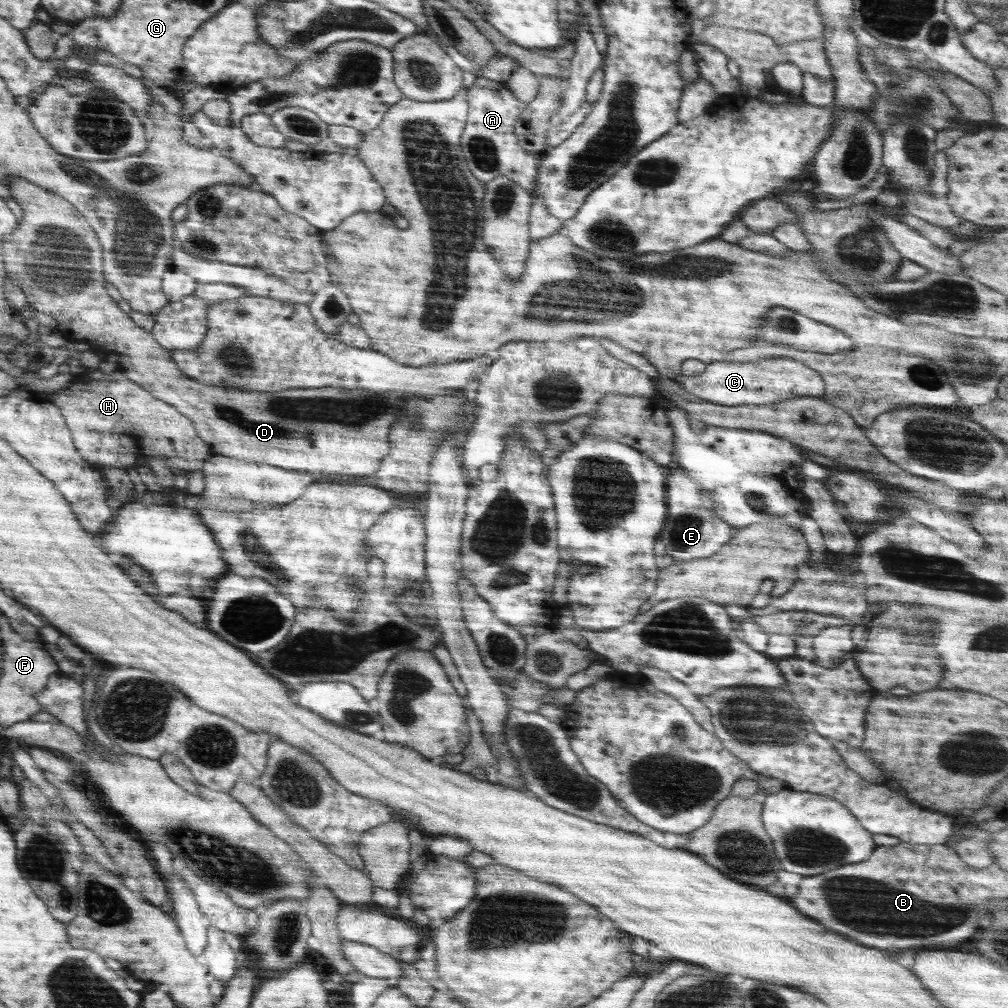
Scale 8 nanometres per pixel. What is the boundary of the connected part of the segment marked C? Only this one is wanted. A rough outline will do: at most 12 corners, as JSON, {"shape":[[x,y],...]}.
{"shape":[[786,357],[712,361],[679,374],[724,406],[823,398],[825,382]]}

